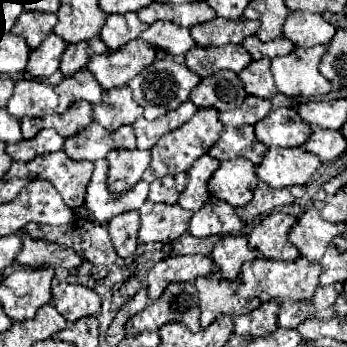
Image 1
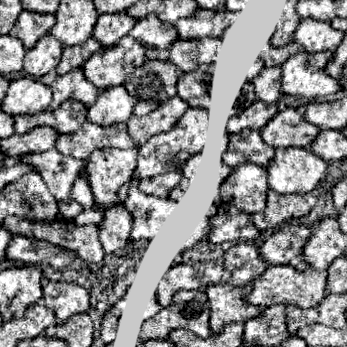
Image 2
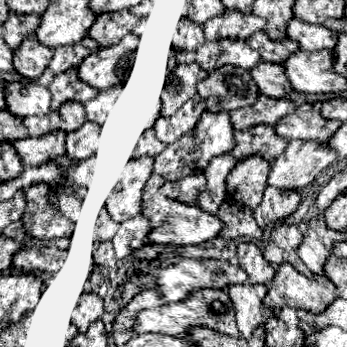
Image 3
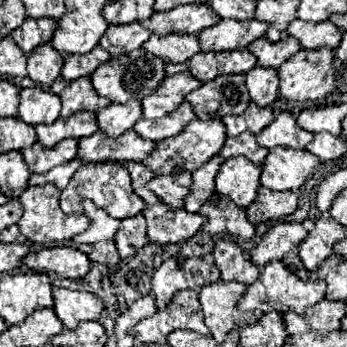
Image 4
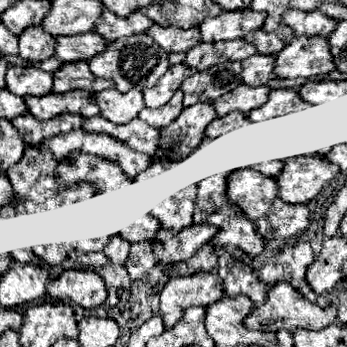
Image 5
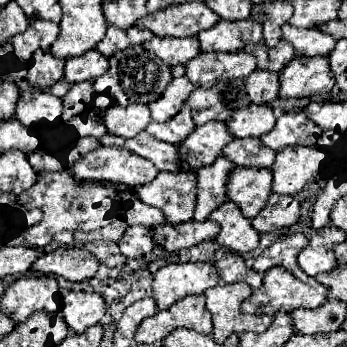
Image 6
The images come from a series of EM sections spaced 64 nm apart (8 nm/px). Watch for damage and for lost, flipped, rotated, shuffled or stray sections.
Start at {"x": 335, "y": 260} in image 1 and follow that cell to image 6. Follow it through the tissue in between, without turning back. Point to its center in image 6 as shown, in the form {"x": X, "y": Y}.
{"x": 340, "y": 281}

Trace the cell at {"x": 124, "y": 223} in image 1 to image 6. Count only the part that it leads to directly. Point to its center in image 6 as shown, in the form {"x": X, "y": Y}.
{"x": 137, "y": 241}

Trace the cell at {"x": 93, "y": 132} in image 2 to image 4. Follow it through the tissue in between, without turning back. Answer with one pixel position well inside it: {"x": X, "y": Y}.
{"x": 98, "y": 148}

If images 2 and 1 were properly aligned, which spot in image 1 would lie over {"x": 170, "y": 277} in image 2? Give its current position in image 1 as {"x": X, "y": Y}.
{"x": 160, "y": 272}

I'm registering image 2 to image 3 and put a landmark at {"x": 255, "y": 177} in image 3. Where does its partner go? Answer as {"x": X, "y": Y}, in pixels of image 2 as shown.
{"x": 254, "y": 183}

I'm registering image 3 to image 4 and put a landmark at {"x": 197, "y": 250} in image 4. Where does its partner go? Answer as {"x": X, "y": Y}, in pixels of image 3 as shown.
{"x": 223, "y": 254}

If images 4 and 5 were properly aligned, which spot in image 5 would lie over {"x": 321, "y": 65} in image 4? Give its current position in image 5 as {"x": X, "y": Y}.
{"x": 317, "y": 48}

